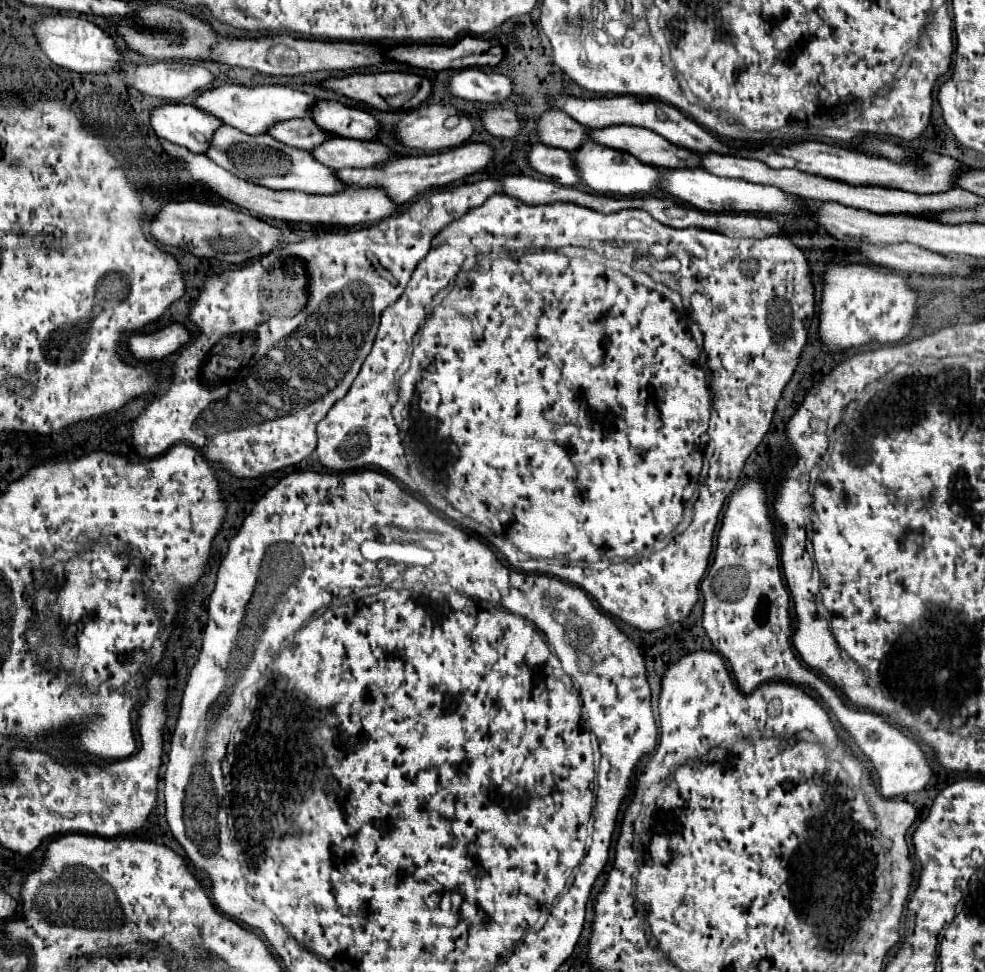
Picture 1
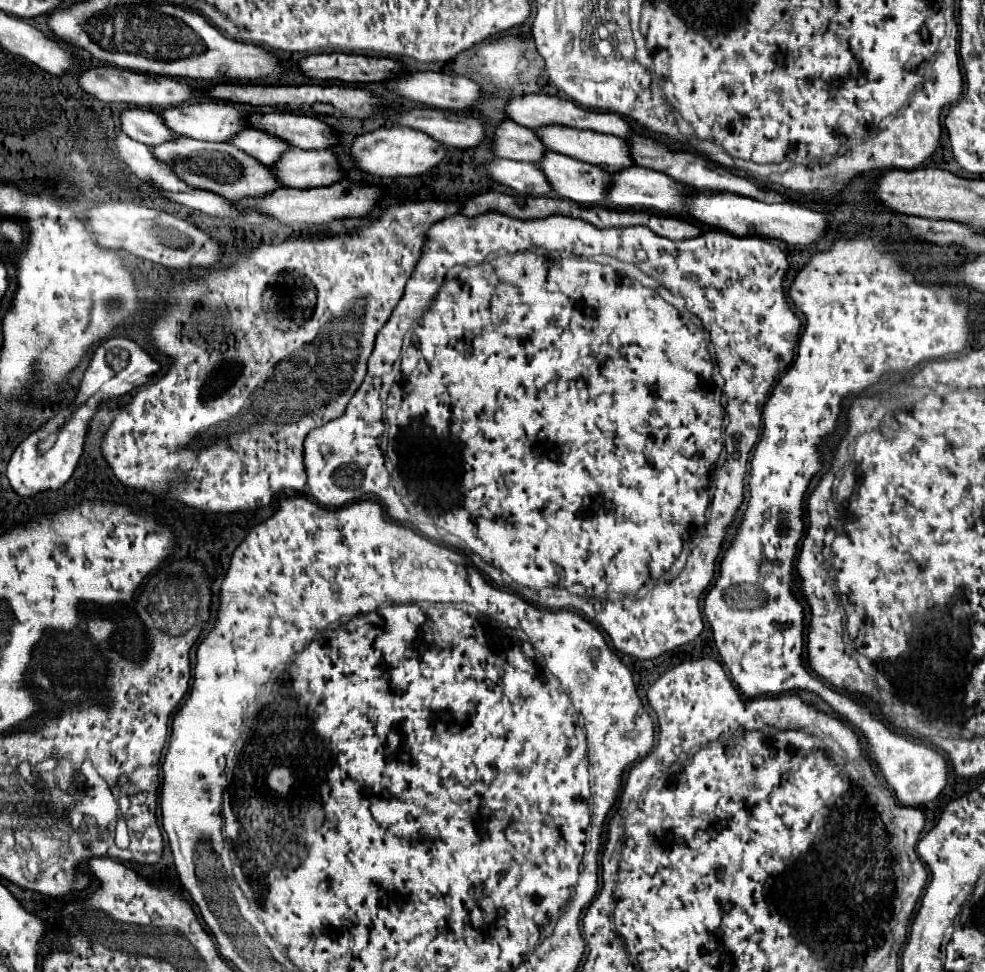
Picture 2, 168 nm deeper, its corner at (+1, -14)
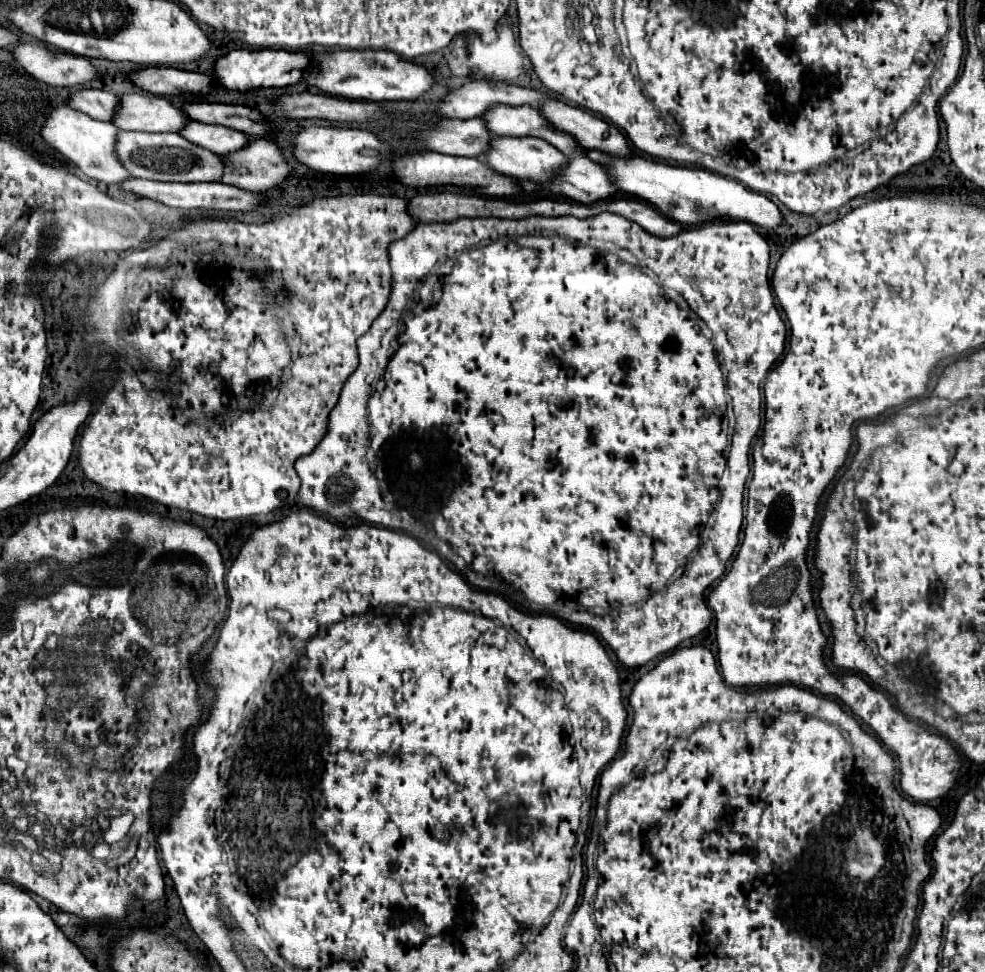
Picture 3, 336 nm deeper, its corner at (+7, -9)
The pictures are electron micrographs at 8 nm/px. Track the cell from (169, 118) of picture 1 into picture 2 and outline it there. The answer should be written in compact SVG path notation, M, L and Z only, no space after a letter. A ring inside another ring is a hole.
M126 109L122 111L122 131L146 145L162 145L176 139L178 135L168 129L164 119L148 109Z

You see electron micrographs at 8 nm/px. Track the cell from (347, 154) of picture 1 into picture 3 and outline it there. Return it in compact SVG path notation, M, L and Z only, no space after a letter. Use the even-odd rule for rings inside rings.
M254 140L236 152L224 154L222 164L224 176L220 182L248 192L270 190L290 176L290 168L284 162L282 152L268 140ZM234 164L240 166L238 172L232 170Z

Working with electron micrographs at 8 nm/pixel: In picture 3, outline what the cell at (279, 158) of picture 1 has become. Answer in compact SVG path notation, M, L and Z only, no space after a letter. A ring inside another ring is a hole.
M118 132L114 146L118 162L134 178L154 178L160 182L216 182L222 176L222 160L200 146L190 146L178 134L148 134L148 132Z

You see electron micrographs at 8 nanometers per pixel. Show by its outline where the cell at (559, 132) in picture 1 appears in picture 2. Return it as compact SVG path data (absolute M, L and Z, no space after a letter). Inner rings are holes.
M504 121L496 129L496 143L494 153L496 157L508 157L518 161L532 161L538 163L546 155L546 145L536 135L534 129L520 127L514 121Z

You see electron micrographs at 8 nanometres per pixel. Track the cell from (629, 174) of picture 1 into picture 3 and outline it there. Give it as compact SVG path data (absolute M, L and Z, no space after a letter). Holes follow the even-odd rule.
M496 136L490 140L486 154L482 152L478 160L490 166L492 170L498 170L498 174L512 176L512 178L550 178L550 174L554 174L558 166L564 166L568 162L568 158L560 150L556 150L542 138L530 138L530 136L524 136L524 138Z

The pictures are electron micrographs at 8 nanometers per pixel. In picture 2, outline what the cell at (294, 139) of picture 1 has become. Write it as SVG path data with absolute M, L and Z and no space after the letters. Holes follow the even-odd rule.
M248 127L248 131L242 131L240 135L236 135L236 139L232 139L232 145L240 147L242 151L248 151L252 157L256 157L268 165L276 165L276 161L288 149L292 149L292 145L288 145L286 141L274 139L274 135L260 131L260 129L252 129L252 127Z

